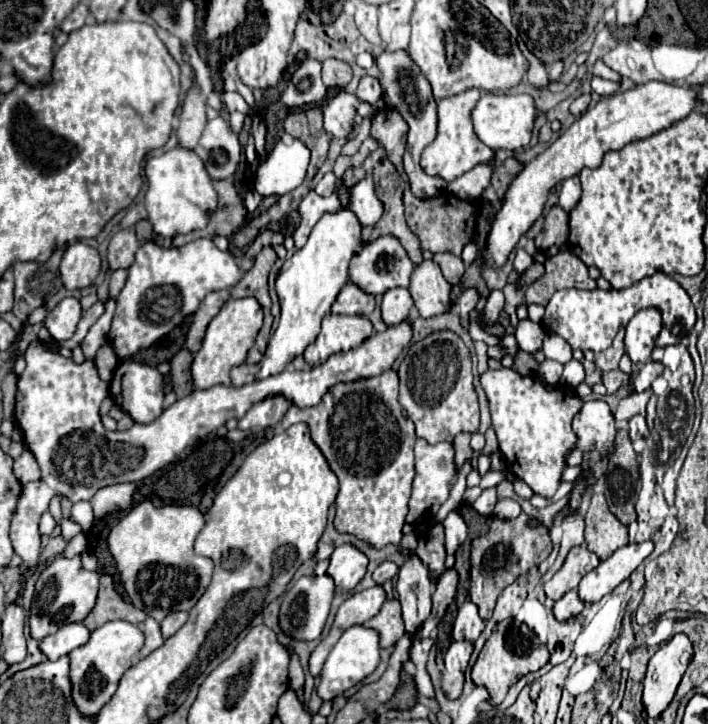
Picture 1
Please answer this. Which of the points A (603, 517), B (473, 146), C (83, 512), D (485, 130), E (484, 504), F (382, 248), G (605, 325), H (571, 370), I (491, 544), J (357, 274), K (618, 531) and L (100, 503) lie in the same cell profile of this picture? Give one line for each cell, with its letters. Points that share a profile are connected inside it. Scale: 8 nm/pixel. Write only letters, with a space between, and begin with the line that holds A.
A K
B
C
D
E
F J
G
H
I
L

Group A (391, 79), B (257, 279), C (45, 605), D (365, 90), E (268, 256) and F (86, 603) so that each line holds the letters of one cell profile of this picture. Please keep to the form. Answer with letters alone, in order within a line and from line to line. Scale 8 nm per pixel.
A
B E
C F
D

